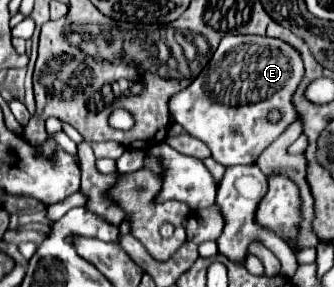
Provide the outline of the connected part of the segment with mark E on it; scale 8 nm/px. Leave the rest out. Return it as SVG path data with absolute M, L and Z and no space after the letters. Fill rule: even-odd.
M225 35L213 53L207 67L199 73L199 77L185 87L181 93L169 99L169 113L175 123L179 123L185 133L203 141L211 157L221 163L223 167L233 165L253 165L261 151L277 139L295 121L295 111L291 105L291 95L295 93L299 81L303 79L303 61L293 47L283 43L281 39L271 37L257 37L257 35ZM279 111L279 121L271 121L269 113Z

